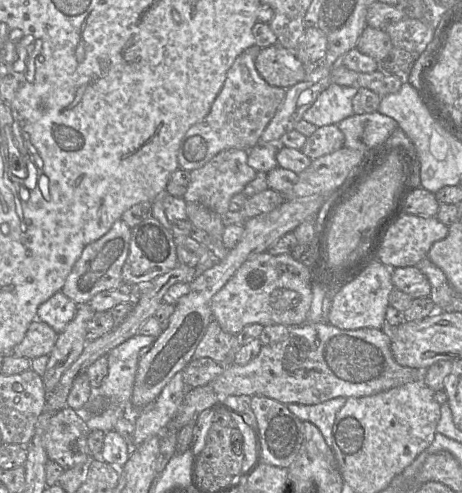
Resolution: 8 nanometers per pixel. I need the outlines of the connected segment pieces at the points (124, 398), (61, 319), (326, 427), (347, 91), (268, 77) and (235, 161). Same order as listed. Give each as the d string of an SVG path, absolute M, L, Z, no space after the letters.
M136 334L108 352L108 373L94 392L107 397L110 400L110 407L99 415L84 416L84 421L90 431L101 430L105 433L112 431L117 421L122 417L136 420L142 413L143 410L134 407L130 399L138 368L139 352L142 348L151 345L154 340L155 337L153 336Z
M58 291L39 306L37 317L52 327L57 333L61 333L73 320L77 310L78 304L63 292Z
M340 396L315 405L289 403L286 406L301 421L310 421L316 425L327 445L332 448L334 421L346 399L346 397Z
M332 83L322 91L302 119L317 127L338 124L353 116L352 100L358 89Z
M278 43L260 50L255 67L269 85L285 90L303 81L308 73L302 62Z
M226 149L216 154L204 166L190 171L190 181L183 199L187 203L200 203L219 215L229 210L231 198L243 191L255 177L257 171L247 163L248 151Z

